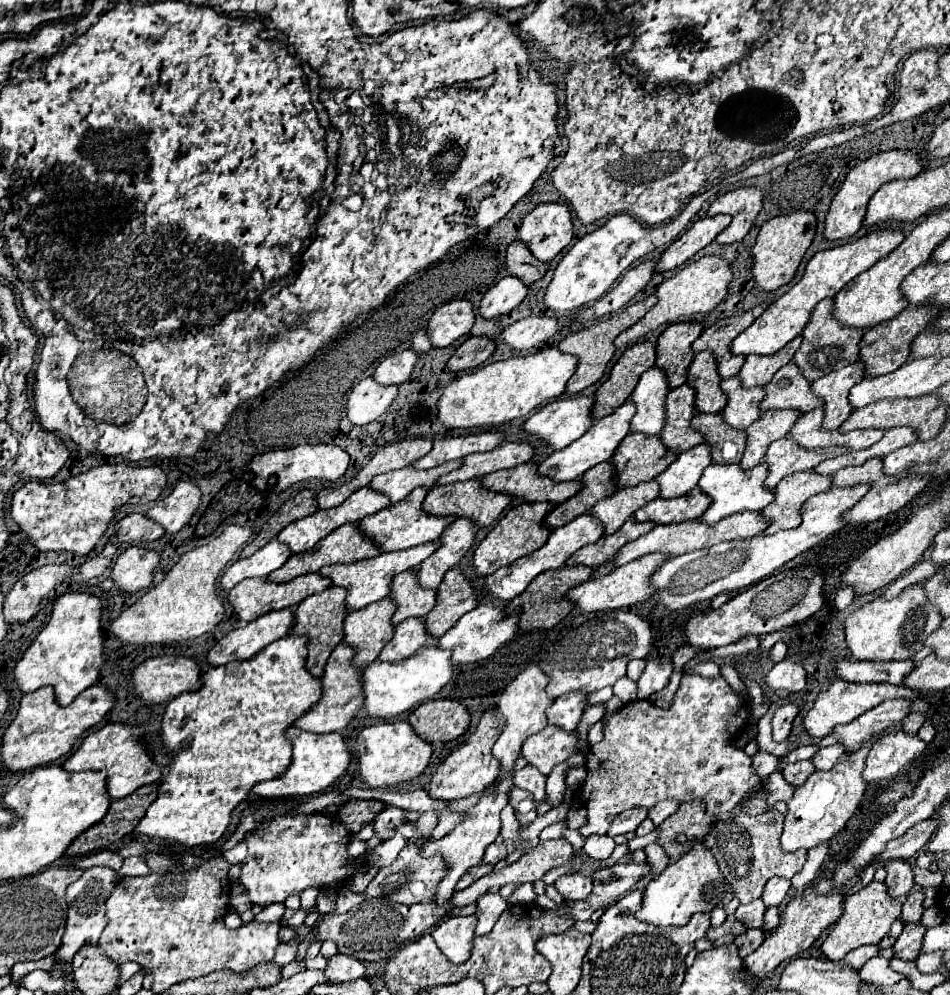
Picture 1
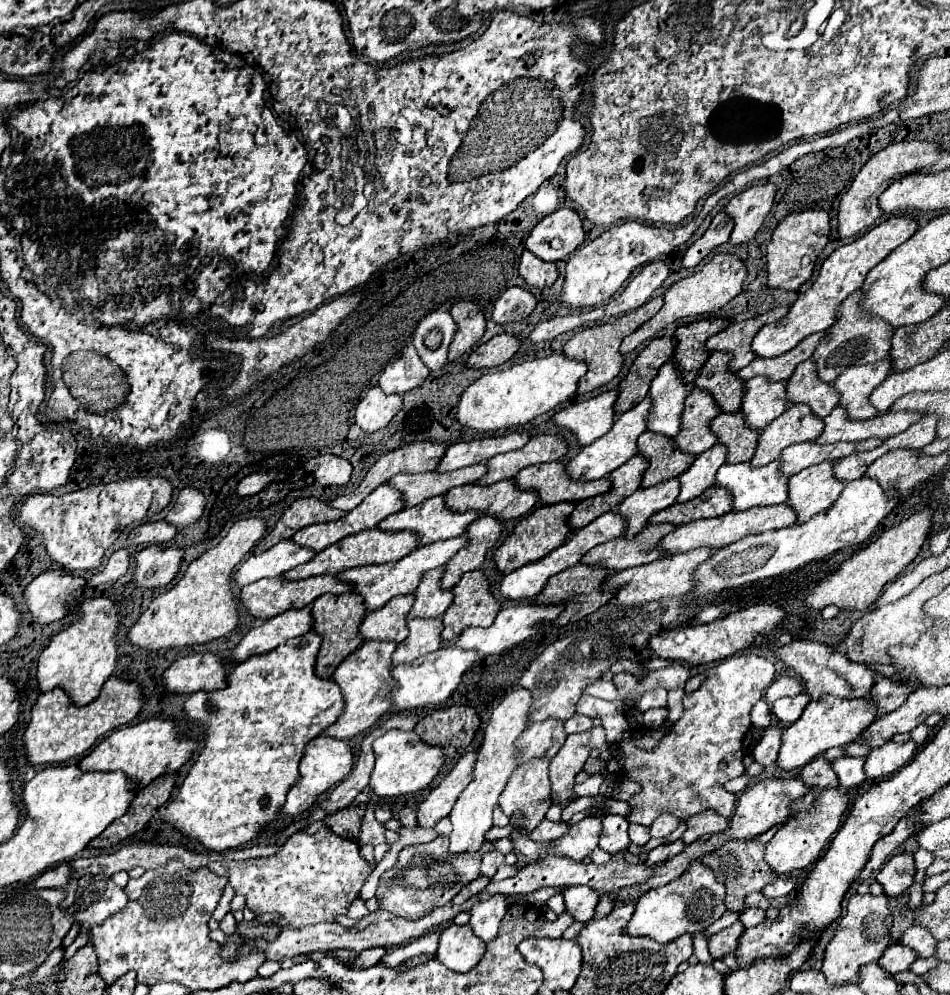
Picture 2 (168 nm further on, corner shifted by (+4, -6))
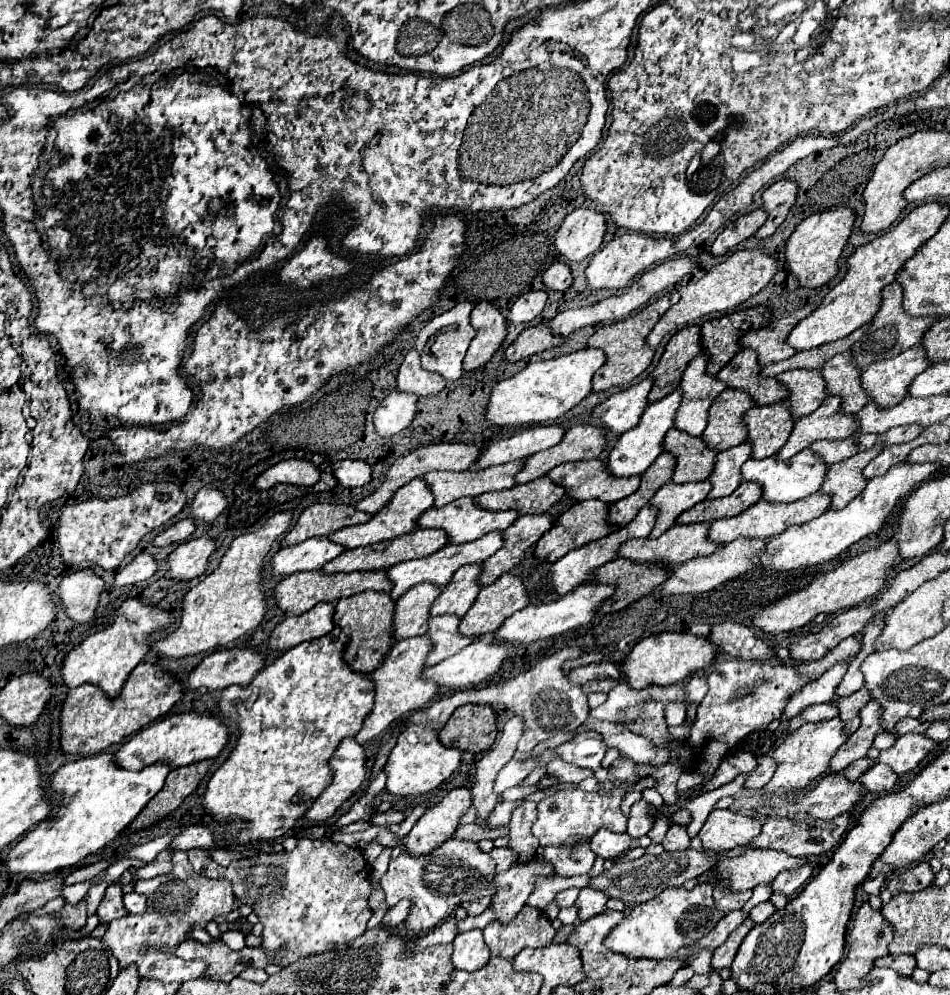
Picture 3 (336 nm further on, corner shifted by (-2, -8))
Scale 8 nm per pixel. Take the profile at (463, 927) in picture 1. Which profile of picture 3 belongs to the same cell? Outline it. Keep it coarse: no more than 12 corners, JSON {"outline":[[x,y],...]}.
{"outline":[[480,929],[454,939],[454,969],[478,971],[490,959]]}

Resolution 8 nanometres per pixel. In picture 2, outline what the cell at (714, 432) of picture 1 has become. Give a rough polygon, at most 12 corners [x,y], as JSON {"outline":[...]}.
{"outline":[[742,411],[720,413],[710,429],[728,449],[728,463],[750,461],[760,431]]}

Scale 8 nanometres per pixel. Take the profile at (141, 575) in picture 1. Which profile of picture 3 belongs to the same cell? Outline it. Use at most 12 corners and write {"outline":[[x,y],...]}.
{"outline":[[208,537],[180,543],[166,559],[166,579],[190,581],[216,549]]}

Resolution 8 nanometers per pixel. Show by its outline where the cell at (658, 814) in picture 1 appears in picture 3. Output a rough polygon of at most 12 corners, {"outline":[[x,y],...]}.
{"outline":[[672,825],[662,841],[666,851],[684,851],[690,845],[686,827]]}

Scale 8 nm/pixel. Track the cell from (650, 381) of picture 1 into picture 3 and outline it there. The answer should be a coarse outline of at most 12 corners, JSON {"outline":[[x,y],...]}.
{"outline":[[702,353],[680,381],[682,405],[674,427],[704,431],[710,403],[722,381],[706,375]]}

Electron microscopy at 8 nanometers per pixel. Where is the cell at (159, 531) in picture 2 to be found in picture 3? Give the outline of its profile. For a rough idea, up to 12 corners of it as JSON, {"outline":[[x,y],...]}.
{"outline":[[182,519],[152,539],[154,547],[182,543],[194,533],[194,519]]}

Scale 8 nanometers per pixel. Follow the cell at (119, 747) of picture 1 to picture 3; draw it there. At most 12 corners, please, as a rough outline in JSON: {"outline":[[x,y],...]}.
{"outline":[[178,713],[134,733],[114,763],[142,771],[214,759],[228,741],[216,717]]}

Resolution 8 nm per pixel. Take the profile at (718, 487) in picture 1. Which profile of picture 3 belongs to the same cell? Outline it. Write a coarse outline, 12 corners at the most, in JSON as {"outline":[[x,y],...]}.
{"outline":[[804,449],[786,461],[748,459],[742,481],[768,503],[794,503],[820,489],[826,469]]}

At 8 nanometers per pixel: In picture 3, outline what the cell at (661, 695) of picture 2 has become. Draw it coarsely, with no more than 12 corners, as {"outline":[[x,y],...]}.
{"outline":[[678,701],[664,705],[668,725],[680,725],[686,717],[686,705]]}

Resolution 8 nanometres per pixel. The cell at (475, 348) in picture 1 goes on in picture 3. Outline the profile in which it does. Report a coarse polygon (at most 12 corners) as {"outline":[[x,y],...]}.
{"outline":[[548,323],[524,329],[506,349],[506,361],[528,359],[564,341]]}

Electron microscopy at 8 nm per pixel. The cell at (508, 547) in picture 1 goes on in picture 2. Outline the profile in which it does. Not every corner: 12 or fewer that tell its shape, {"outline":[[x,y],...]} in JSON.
{"outline":[[572,503],[522,517],[494,555],[502,573],[542,559],[572,535]]}

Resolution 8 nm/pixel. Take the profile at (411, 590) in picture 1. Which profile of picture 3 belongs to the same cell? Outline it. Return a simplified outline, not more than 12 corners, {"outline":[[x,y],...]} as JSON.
{"outline":[[464,565],[430,607],[462,617],[474,603],[480,565]]}

